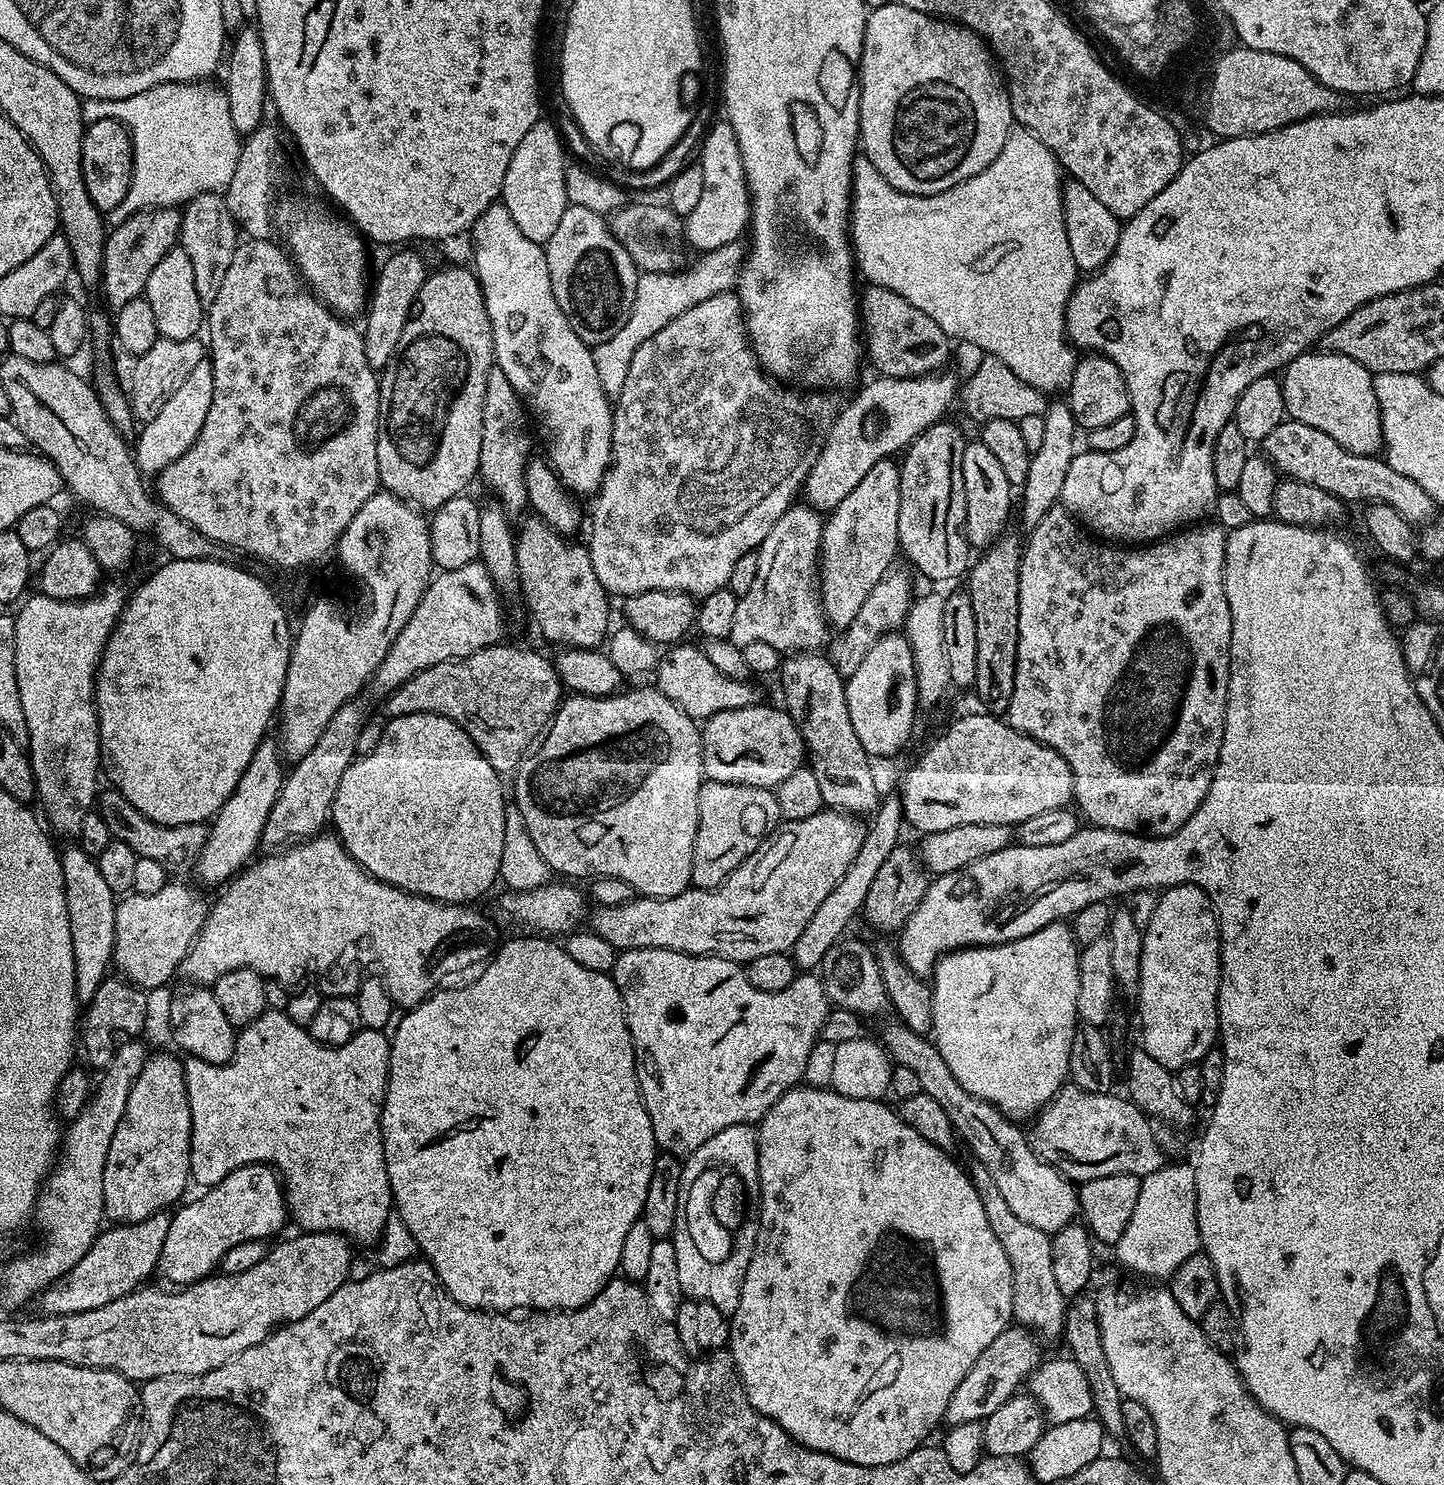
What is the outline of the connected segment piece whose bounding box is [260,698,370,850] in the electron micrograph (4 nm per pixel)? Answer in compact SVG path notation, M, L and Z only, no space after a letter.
M360 698L347 700L338 714L326 722L326 730L322 730L322 738L318 738L314 750L310 750L306 758L295 761L285 775L283 788L262 830L260 842L265 849L280 850L309 839L317 835L323 829L323 824L327 823L338 782L342 782L342 774L346 774L353 760L357 759L358 736L370 720L368 708L362 701Z

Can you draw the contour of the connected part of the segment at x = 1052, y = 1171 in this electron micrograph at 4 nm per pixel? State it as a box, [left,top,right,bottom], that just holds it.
[882,1022,1080,1233]

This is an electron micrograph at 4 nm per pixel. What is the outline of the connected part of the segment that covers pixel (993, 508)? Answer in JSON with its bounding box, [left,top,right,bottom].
[962,438,1014,550]

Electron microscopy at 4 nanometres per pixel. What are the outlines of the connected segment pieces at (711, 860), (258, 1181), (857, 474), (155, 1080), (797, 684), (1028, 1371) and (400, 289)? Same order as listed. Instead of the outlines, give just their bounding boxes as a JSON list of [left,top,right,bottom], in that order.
[[692,779,781,888],[158,1164,290,1286],[803,370,958,514],[102,1051,192,1224],[778,651,882,818],[943,1326,1042,1426],[362,248,428,372]]

